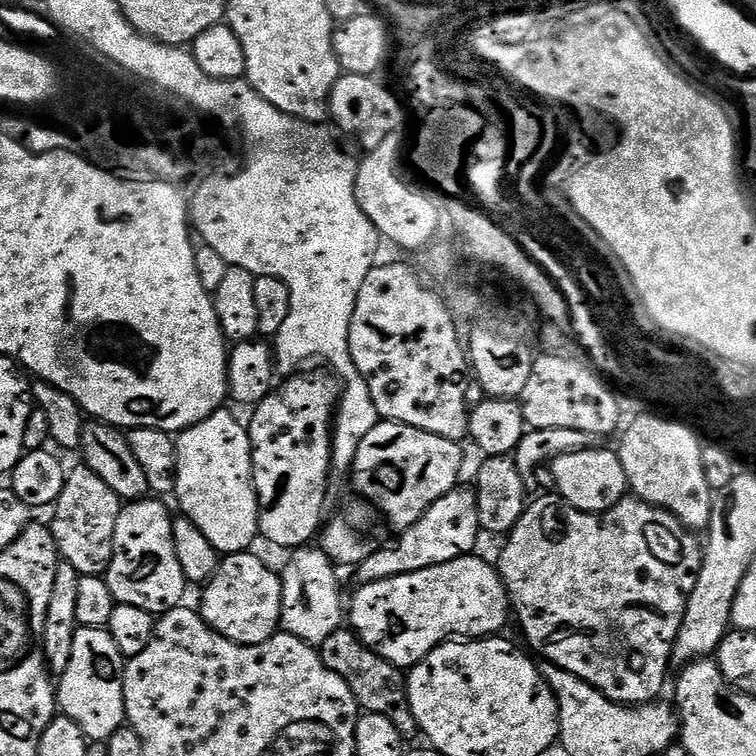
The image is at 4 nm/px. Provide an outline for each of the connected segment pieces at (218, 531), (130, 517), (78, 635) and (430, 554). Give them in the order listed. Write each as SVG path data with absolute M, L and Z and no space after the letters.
M221 410L179 433L175 441L178 478L174 500L180 503L180 508L184 511L181 513L190 522L194 522L194 526L198 526L198 530L202 530L206 538L210 538L217 552L231 554L249 551L253 547L251 544L260 536L260 503L252 477L252 443L245 421L231 416L228 410Z
M145 498L143 500L134 500L125 503L121 507L118 514L118 526L114 526L114 550L112 551L112 561L108 563L106 579L110 586L110 594L114 594L117 604L125 604L126 606L138 606L138 610L146 610L153 614L163 614L169 612L172 608L181 607L184 596L184 588L186 589L186 581L182 574L182 566L178 566L178 554L174 554L174 534L172 533L172 522L174 519L173 513L168 513L168 508L163 499L160 498Z
M77 627L74 634L74 654L70 666L59 673L56 698L58 708L69 716L92 742L107 742L120 728L125 727L124 665L126 658L118 650L118 642L107 628Z
M458 486L450 494L438 498L414 526L403 529L399 533L400 541L393 548L380 548L369 551L364 563L355 569L360 584L382 582L386 578L394 578L402 574L414 574L418 570L426 570L430 566L445 564L457 560L459 556L475 553L476 539L482 536L480 519L478 518L478 502L475 491L471 487Z

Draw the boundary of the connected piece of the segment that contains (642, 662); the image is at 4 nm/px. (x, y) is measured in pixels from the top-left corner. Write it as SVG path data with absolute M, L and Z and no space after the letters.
M537 495L525 507L522 518L518 518L515 527L503 541L504 549L500 552L500 564L498 563L498 571L500 577L504 579L515 619L516 616L520 619L520 628L524 631L525 638L528 639L527 647L537 657L548 660L562 670L582 678L616 704L639 706L659 701L660 691L663 690L664 683L668 680L668 668L670 669L672 664L672 647L678 638L678 630L686 614L688 599L694 590L694 582L698 578L704 561L704 549L701 541L699 539L696 541L696 536L697 533L687 528L674 514L670 514L665 508L655 508L653 504L648 504L644 500L625 498L618 502L618 506L605 512L583 512L560 499L559 495Z

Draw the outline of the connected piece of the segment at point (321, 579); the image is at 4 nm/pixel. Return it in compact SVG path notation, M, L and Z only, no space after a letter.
M316 546L295 549L285 568L281 569L282 610L280 628L302 642L319 646L342 627L346 620L346 600L340 597L337 569L323 551Z

